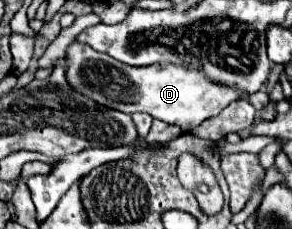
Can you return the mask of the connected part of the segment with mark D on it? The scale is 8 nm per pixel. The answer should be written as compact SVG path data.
M73 42L65 54L67 70L65 78L77 92L89 96L95 94L95 102L107 108L121 110L125 114L147 112L157 120L181 126L183 132L197 128L203 120L217 116L229 102L239 98L239 92L219 86L205 78L201 72L187 70L179 64L153 64L135 68L115 58L95 52L87 44Z

